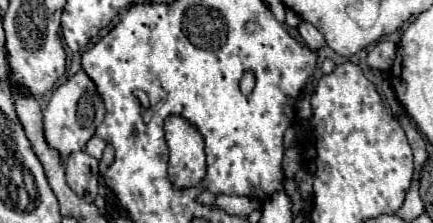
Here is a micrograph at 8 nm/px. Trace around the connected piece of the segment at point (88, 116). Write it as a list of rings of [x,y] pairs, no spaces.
[[[78,71],[72,77],[68,77],[62,85],[58,85],[52,91],[50,103],[44,111],[44,135],[52,149],[60,151],[62,159],[68,157],[74,151],[82,151],[88,143],[88,139],[94,135],[96,125],[104,117],[104,103],[94,87],[94,81],[86,75],[86,71]]]

